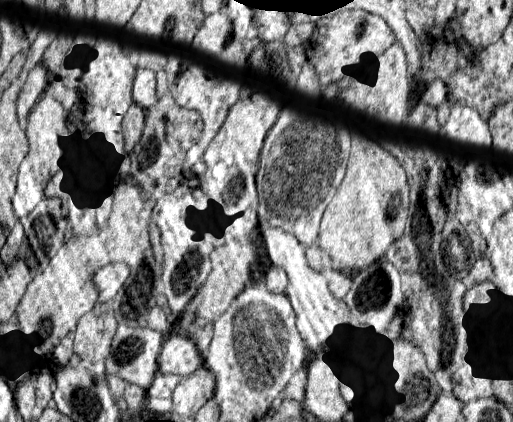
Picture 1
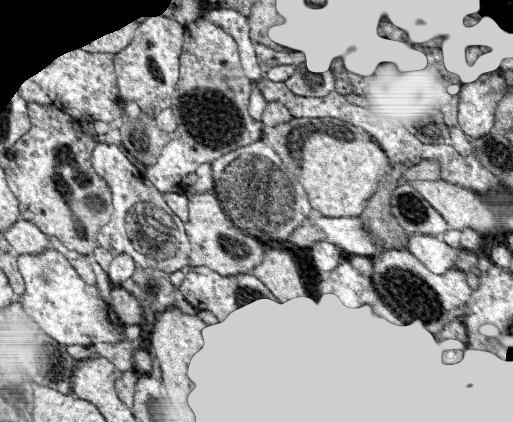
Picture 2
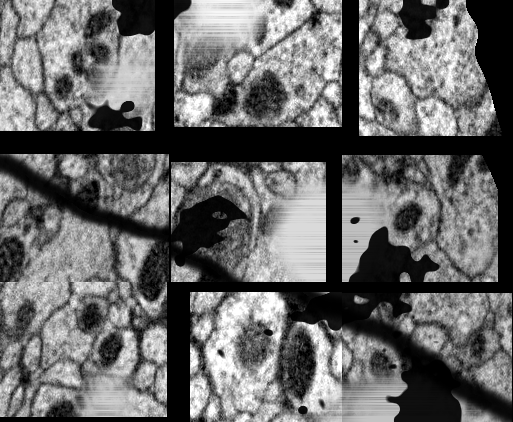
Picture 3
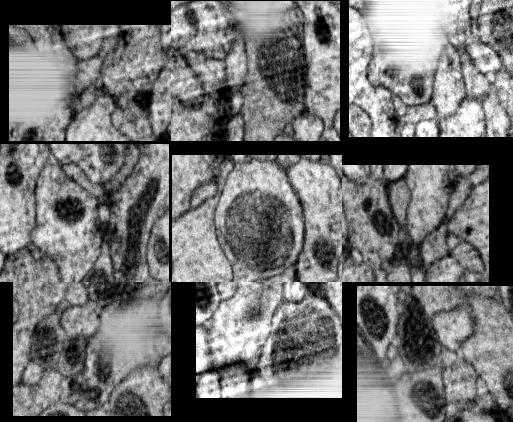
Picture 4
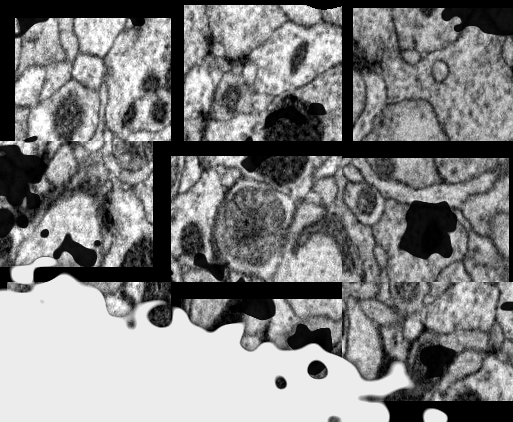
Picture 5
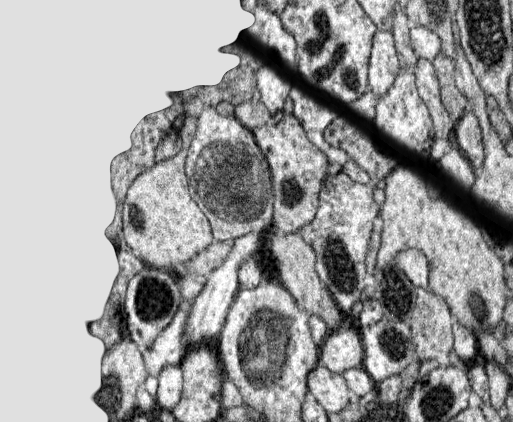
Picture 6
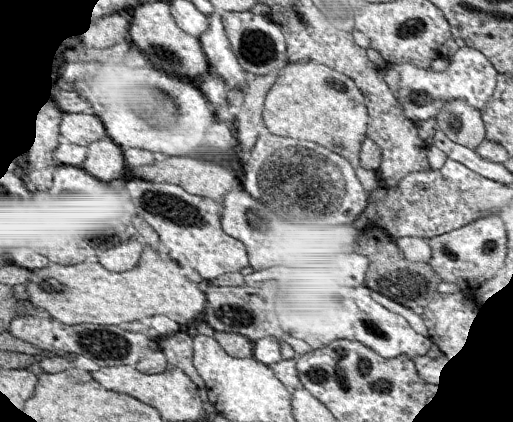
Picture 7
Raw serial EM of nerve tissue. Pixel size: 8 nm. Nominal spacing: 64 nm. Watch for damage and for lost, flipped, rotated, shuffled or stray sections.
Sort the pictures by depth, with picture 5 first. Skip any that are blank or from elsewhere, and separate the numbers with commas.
5, 2, 3, 7, 6, 1, 4

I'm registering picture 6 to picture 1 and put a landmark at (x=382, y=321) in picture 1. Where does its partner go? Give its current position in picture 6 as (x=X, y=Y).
(x=141, y=328)

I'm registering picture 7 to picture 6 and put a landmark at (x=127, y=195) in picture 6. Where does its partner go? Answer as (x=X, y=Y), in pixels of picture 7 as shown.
(x=356, y=92)

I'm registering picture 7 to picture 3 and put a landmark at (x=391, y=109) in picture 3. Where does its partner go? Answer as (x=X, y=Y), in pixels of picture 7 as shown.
(x=454, y=118)

